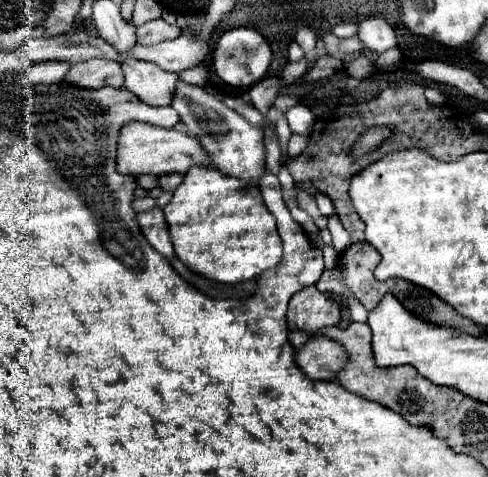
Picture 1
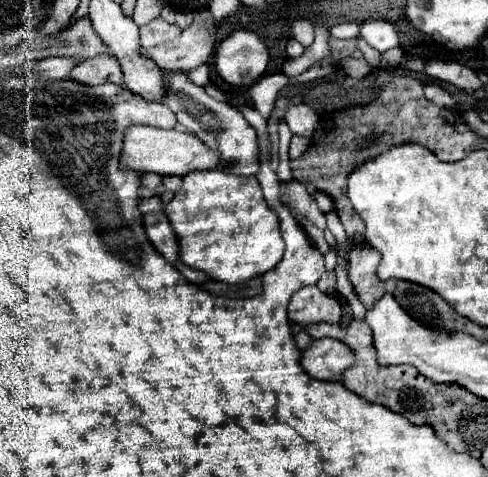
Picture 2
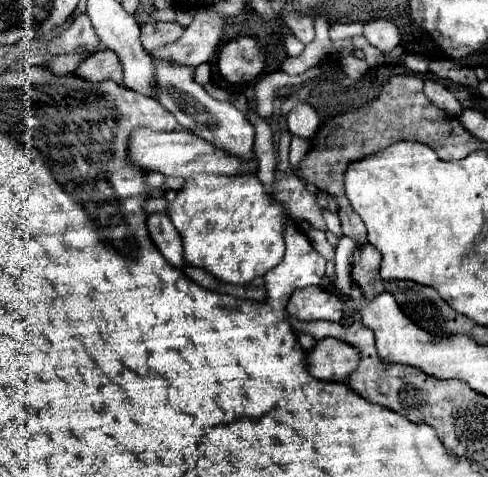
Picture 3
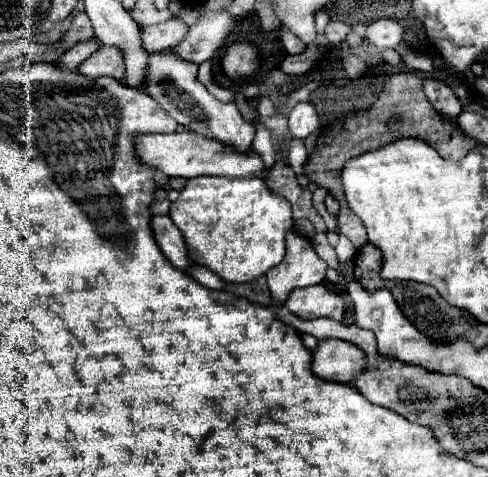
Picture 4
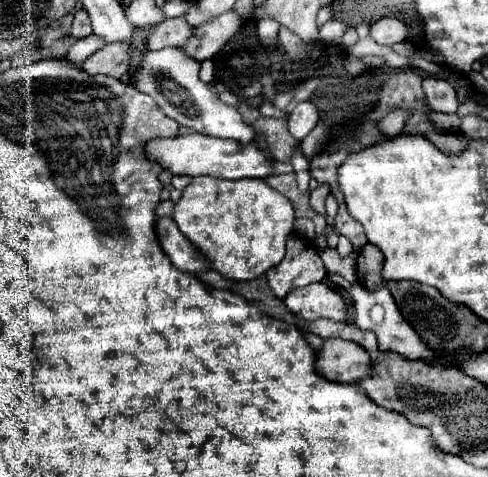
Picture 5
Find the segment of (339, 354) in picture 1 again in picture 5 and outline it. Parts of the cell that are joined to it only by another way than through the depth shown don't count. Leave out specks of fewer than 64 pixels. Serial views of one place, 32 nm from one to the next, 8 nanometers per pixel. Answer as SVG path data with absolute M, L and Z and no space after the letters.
M328 338L324 340L322 350L318 350L316 370L332 382L360 384L364 378L372 376L372 362L360 344L342 338Z

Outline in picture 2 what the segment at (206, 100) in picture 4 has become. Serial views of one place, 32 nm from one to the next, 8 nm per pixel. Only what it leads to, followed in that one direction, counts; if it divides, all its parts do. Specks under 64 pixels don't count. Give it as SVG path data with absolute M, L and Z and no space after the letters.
M160 68L166 92L164 92L164 104L176 114L178 122L188 128L186 132L192 132L198 136L204 144L208 144L214 150L220 150L222 160L228 160L234 170L234 174L240 176L256 176L258 174L258 144L256 144L256 130L246 122L240 110L230 106L228 102L218 102L210 98L202 86L192 84L188 78L188 70L166 70Z

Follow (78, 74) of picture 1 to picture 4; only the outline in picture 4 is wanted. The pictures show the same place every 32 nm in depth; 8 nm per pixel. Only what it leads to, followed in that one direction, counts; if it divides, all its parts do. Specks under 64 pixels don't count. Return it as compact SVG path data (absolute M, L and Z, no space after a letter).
M102 46L86 62L82 62L78 70L90 78L112 76L116 80L124 80L124 54L116 46Z

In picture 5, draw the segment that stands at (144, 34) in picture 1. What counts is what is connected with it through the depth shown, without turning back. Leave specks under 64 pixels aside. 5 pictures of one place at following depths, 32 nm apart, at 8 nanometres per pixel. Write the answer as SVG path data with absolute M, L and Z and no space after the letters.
M184 16L164 20L148 34L148 50L162 50L166 46L184 46L194 34L194 28Z

